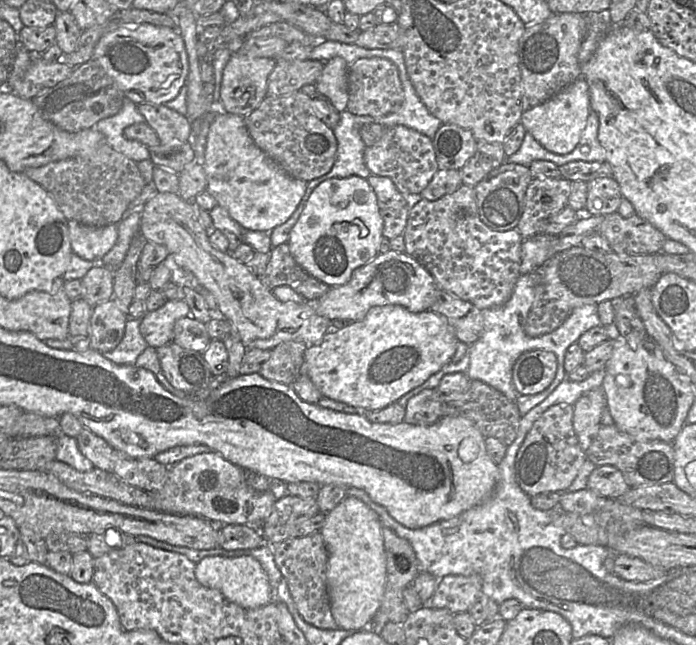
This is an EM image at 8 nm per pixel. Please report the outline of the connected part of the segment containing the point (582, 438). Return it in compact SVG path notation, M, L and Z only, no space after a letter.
M601 387L586 392L573 405L573 428L584 452L601 425L600 419L605 408L606 398Z

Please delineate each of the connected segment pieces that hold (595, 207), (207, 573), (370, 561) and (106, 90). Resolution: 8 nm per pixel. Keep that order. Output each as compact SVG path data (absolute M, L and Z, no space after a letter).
M613 177L596 178L587 182L586 213L592 216L607 216L617 212L623 195Z
M250 555L206 556L196 563L195 577L201 585L220 591L227 600L244 608L258 608L276 600L265 570Z
M347 495L334 509L326 513L325 523L319 532L328 555L326 583L331 612L340 629L367 628L382 604L386 585L386 553L381 530L382 522L378 514L354 496Z
M91 59L74 68L68 78L51 88L43 89L32 101L42 118L64 131L75 133L94 127L98 121L117 114L124 99L125 95L114 80Z

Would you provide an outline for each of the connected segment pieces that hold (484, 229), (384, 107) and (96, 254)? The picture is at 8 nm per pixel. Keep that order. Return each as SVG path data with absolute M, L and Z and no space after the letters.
M461 184L454 192L435 201L421 198L409 207L403 237L405 253L431 274L438 289L470 302L479 310L500 307L510 300L520 276L521 245L524 239L517 229L499 232L483 223L479 217L474 187Z
M360 58L348 66L347 111L355 115L384 116L396 112L404 101L404 91L396 65L386 58Z
M69 220L67 226L72 251L85 260L99 260L117 240L116 224L92 227Z

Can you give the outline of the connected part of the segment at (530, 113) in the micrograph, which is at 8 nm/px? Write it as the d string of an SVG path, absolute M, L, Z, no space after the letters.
M580 77L549 100L523 112L520 123L546 150L565 155L572 152L579 143L589 114L589 87L586 80Z

